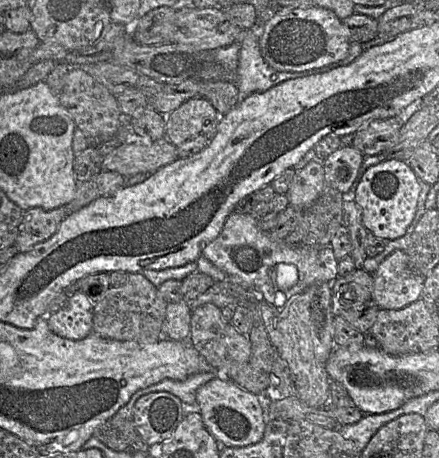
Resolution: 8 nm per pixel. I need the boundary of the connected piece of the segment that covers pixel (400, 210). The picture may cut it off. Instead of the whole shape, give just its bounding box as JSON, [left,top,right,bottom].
[353,159,419,241]

